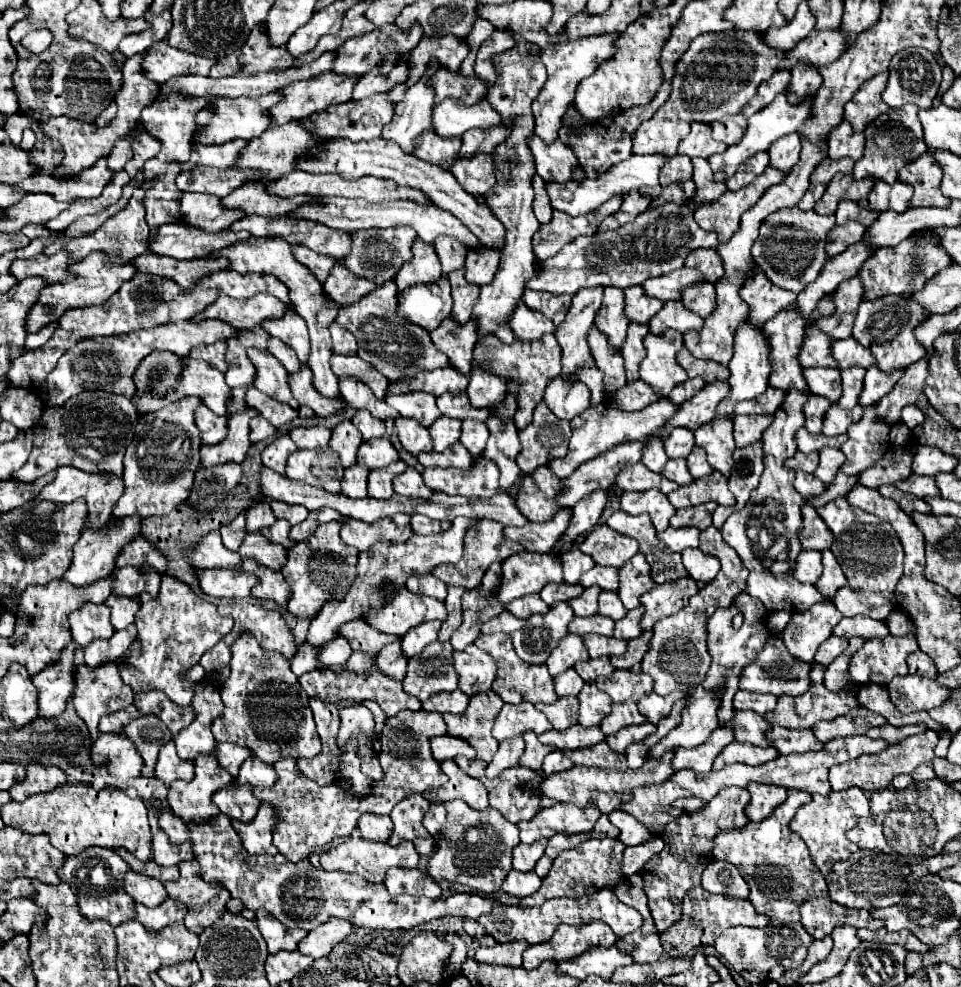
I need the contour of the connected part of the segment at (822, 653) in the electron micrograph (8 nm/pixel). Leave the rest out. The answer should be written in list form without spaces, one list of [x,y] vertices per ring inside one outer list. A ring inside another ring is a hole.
[[[832,636],[832,638],[828,638],[828,640],[818,648],[818,652],[816,652],[816,656],[814,656],[814,662],[820,664],[820,666],[828,666],[838,654],[842,654],[842,652],[846,650],[846,646],[848,646],[848,640],[846,640],[846,638]]]

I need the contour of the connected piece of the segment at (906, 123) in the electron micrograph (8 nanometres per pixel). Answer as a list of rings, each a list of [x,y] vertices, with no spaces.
[[[906,104],[900,110],[890,110],[890,122],[882,124],[880,120],[874,120],[868,126],[870,134],[866,140],[866,152],[854,166],[854,178],[856,180],[866,178],[866,176],[874,176],[878,180],[892,184],[892,182],[896,182],[898,170],[902,166],[906,166],[918,154],[926,152],[926,144],[922,140],[922,126],[920,126],[916,114],[918,114],[918,106]]]

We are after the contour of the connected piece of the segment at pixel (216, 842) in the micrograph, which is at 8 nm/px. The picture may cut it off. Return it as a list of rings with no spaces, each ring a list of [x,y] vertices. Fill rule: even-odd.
[[[170,810],[158,814],[158,824],[174,844],[192,842],[192,850],[202,868],[202,878],[206,882],[220,884],[230,892],[232,898],[240,898],[246,908],[258,910],[266,908],[276,920],[280,920],[288,928],[316,928],[318,924],[326,924],[330,918],[342,918],[352,926],[366,930],[410,930],[422,926],[434,918],[458,916],[458,918],[480,918],[488,914],[492,906],[500,904],[496,900],[480,898],[478,894],[452,894],[450,898],[412,898],[398,896],[390,900],[390,894],[382,888],[382,884],[370,884],[362,880],[358,874],[348,872],[326,872],[322,868],[312,866],[310,858],[302,862],[286,862],[282,854],[276,856],[250,856],[242,850],[242,842],[236,830],[230,824],[230,818],[220,814],[212,822],[198,826],[198,838],[194,826],[182,822]]]

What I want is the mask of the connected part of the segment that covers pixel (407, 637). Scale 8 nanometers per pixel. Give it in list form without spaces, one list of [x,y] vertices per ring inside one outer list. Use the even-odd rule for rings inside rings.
[[[434,620],[434,622],[422,622],[422,626],[414,626],[414,630],[408,630],[408,632],[402,636],[404,656],[406,656],[406,658],[418,656],[426,644],[434,642],[434,640],[438,638],[440,624],[442,624],[442,622],[438,622],[438,620]]]

